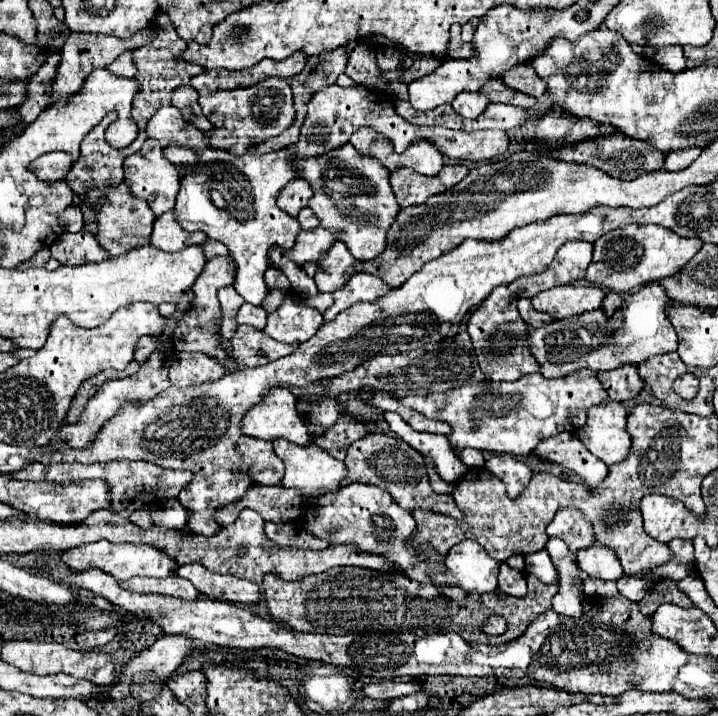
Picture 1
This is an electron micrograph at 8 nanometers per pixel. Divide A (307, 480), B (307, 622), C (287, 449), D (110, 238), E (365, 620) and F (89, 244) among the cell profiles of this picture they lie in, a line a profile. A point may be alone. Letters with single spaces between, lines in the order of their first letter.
A C
B E
D
F

